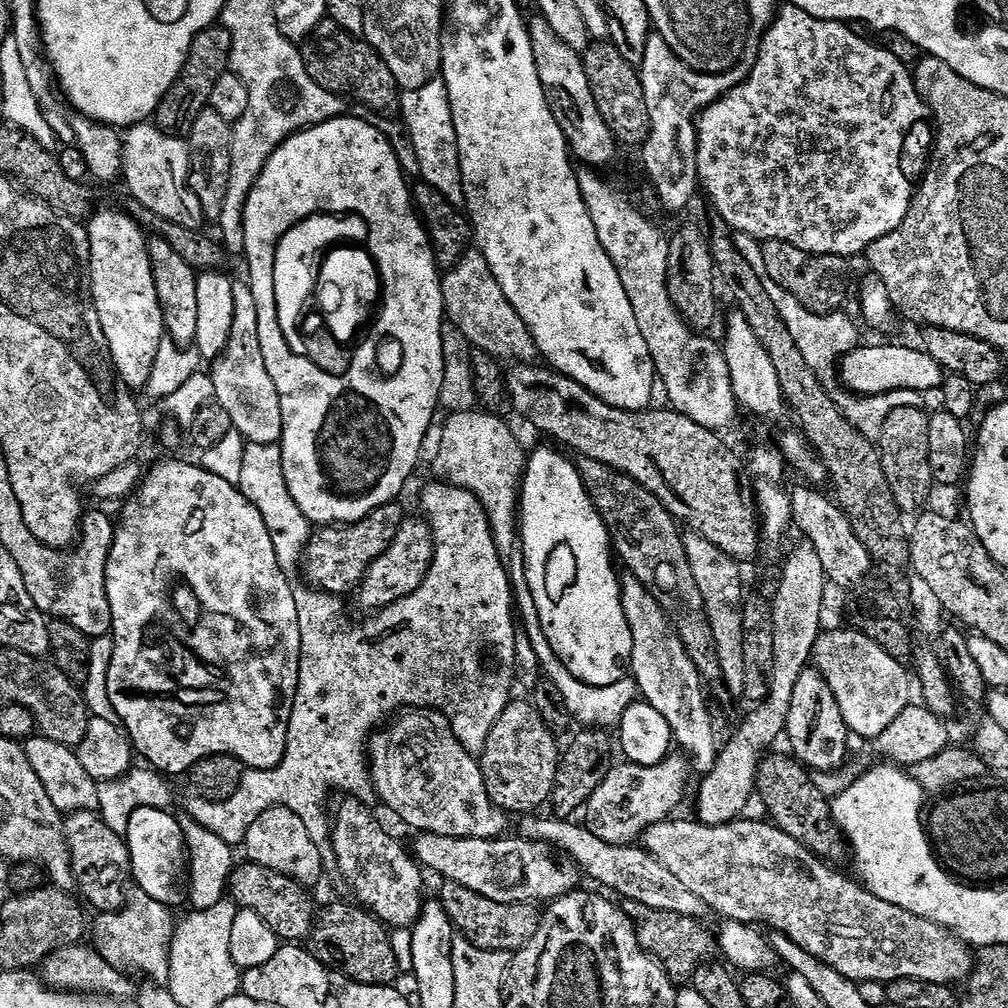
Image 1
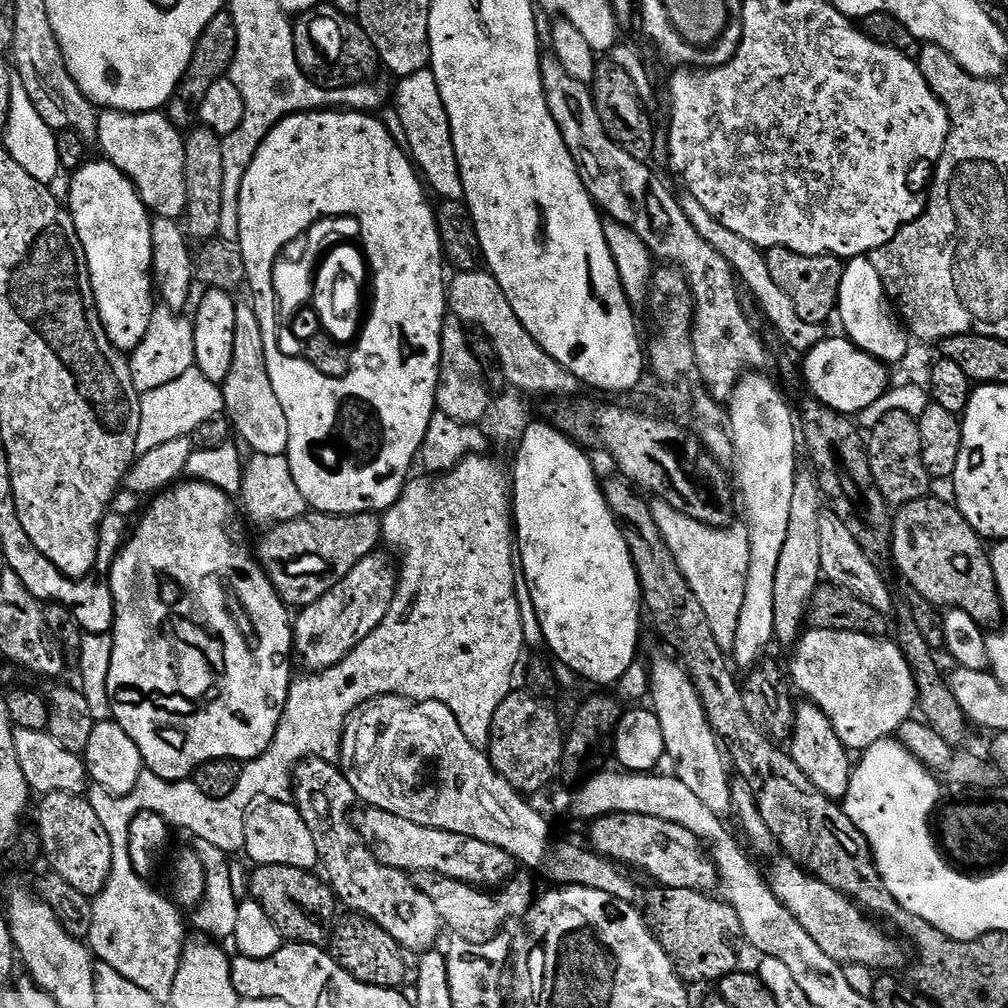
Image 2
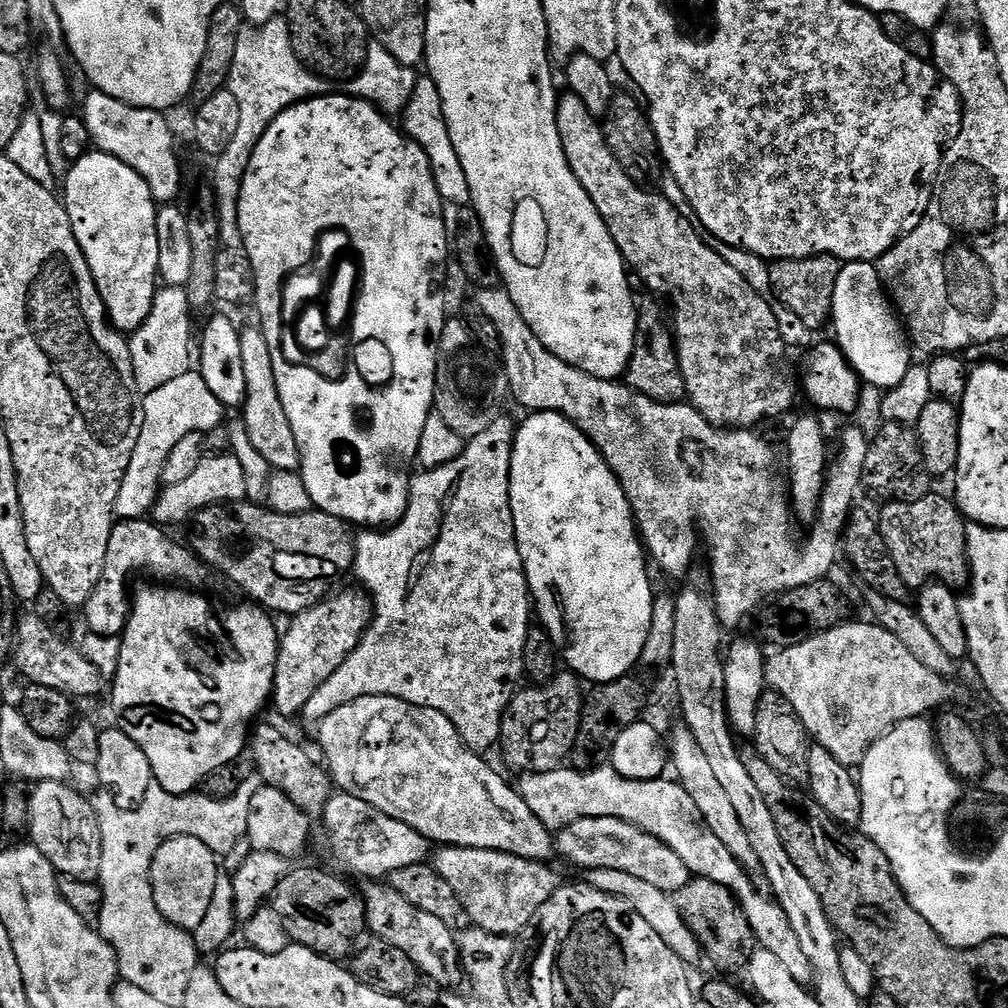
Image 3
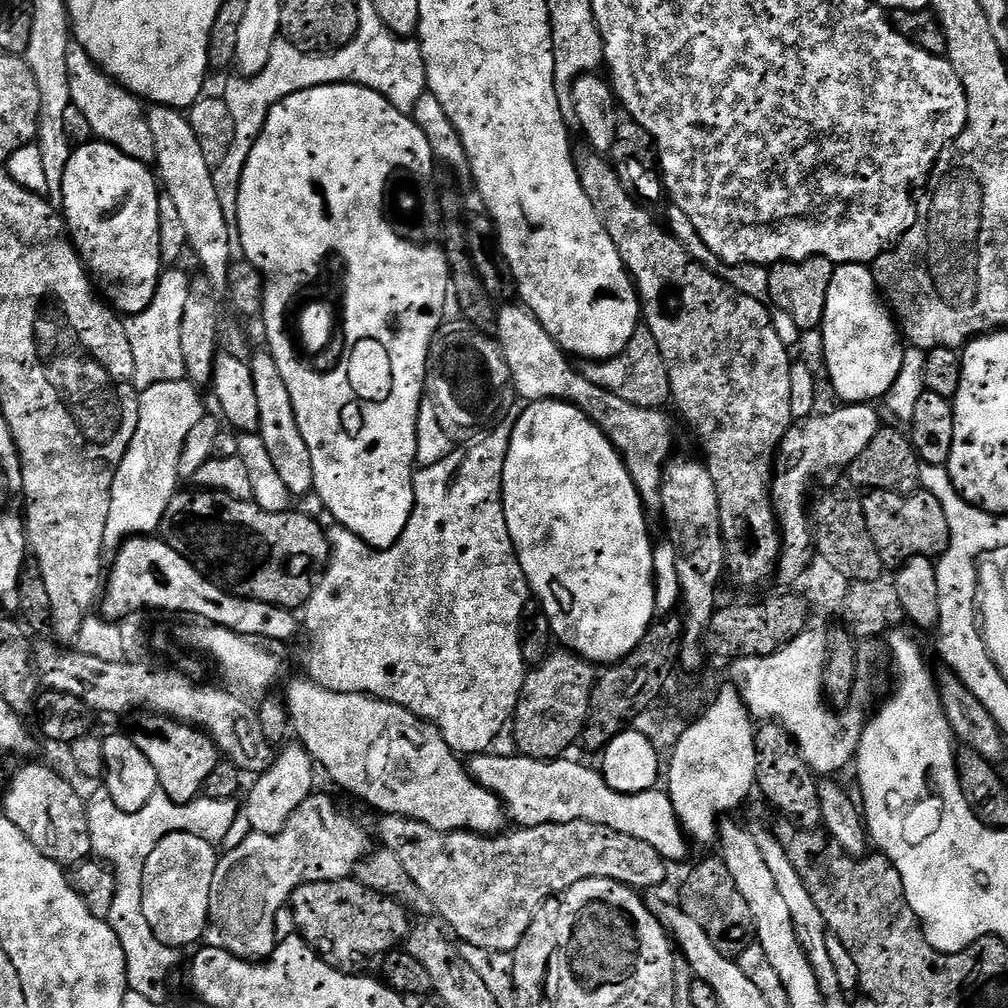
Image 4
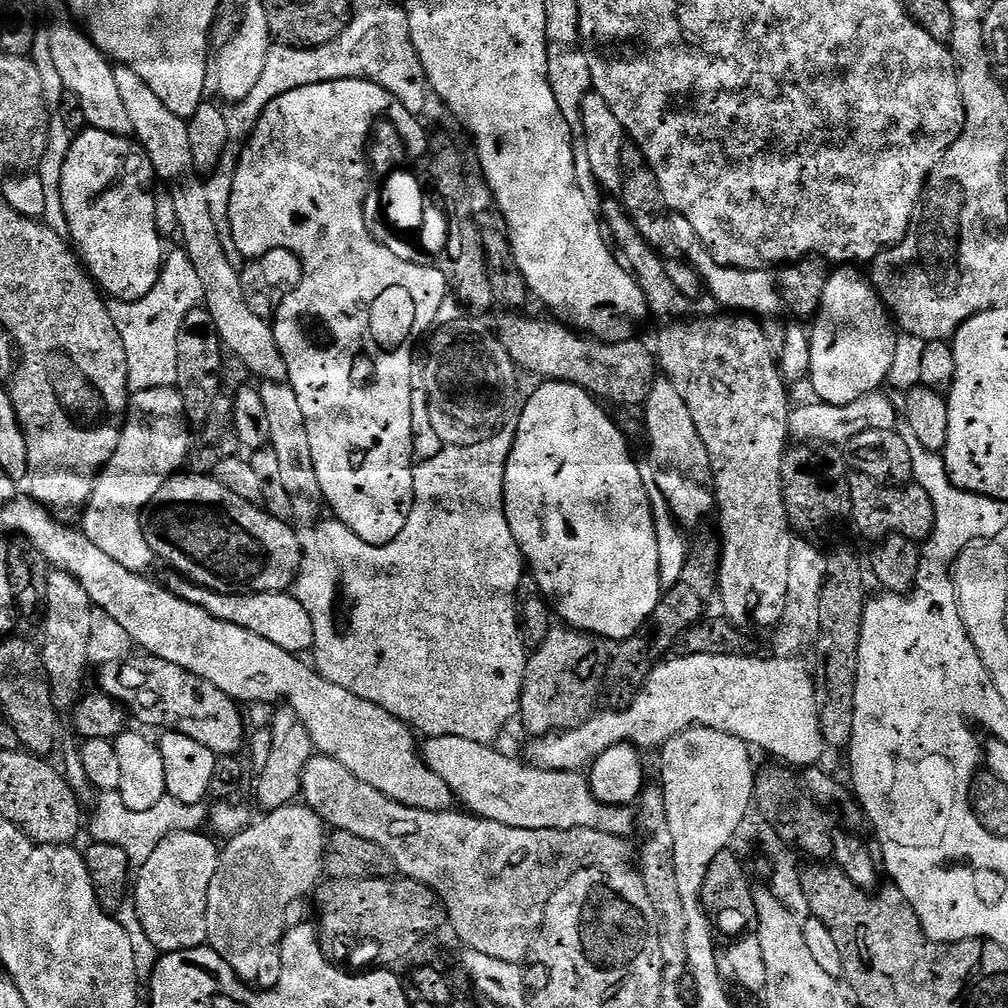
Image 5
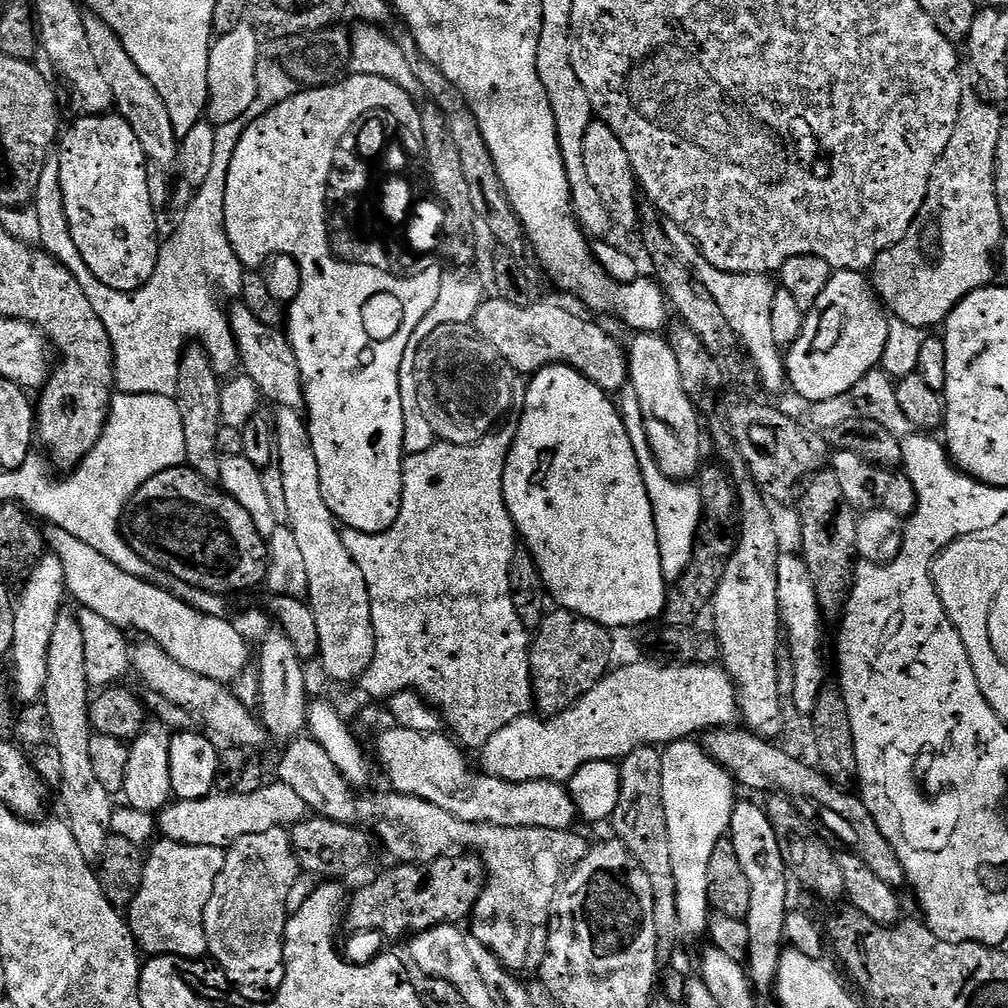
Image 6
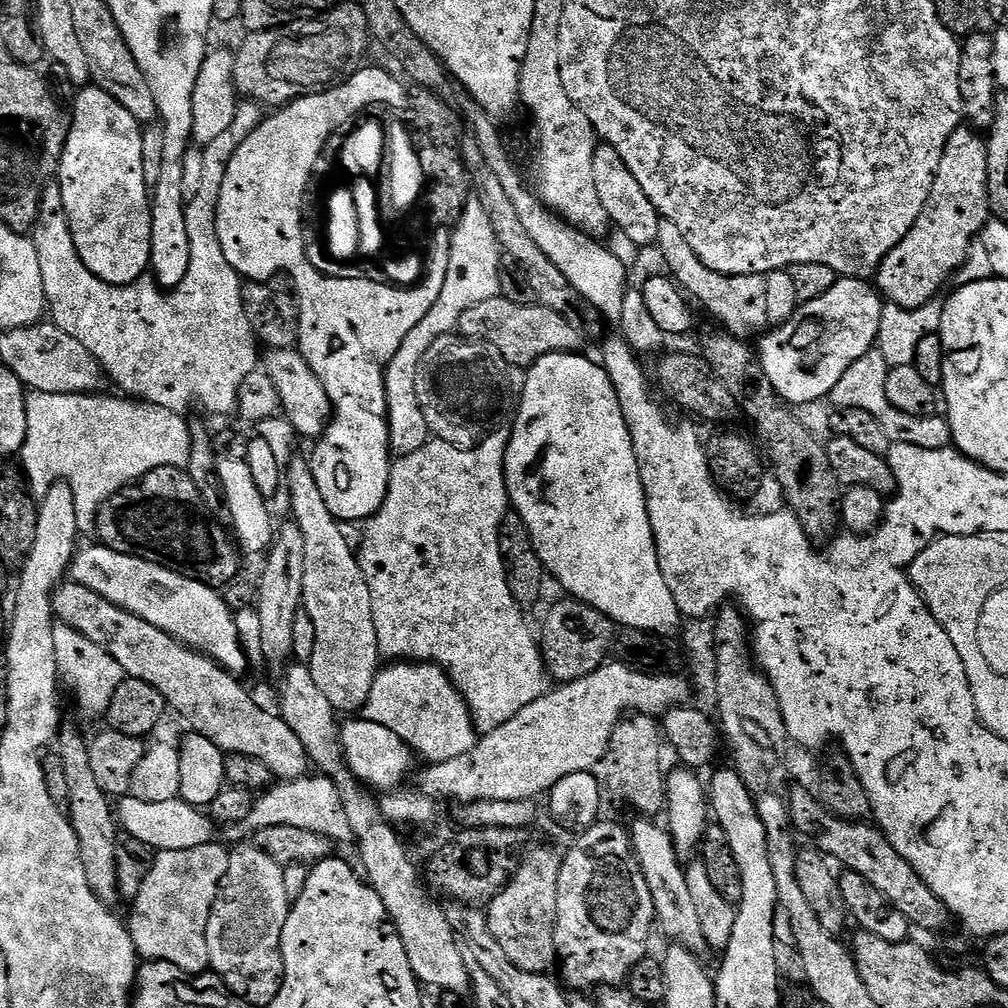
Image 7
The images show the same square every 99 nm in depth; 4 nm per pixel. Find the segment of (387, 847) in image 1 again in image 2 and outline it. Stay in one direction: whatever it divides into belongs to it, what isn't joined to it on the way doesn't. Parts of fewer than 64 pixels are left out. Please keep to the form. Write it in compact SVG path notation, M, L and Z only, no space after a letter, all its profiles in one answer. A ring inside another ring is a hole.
M309 756L308 759L300 761L296 765L292 777L292 796L306 826L310 826L310 834L314 837L314 846L318 850L320 859L319 867L324 868L323 879L328 887L336 893L337 901L343 907L345 904L349 913L365 916L367 920L372 920L378 926L382 926L382 930L386 930L386 934L390 934L390 938L394 938L394 942L398 942L401 948L409 953L423 954L433 951L437 947L436 939L439 938L440 932L442 933L438 910L434 910L430 898L426 898L426 894L422 894L418 890L409 873L378 862L378 858L368 849L368 845L365 844L362 837L356 833L355 823L350 817L353 815L358 801L354 794L354 786L350 786L350 782L346 782L339 767L333 761L322 760L317 756Z

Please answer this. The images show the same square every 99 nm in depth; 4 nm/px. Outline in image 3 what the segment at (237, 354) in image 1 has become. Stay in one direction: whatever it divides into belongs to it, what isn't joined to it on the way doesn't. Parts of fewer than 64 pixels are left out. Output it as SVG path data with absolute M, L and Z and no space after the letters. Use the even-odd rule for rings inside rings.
M245 327L241 331L240 341L246 388L246 398L242 405L243 431L248 432L254 449L266 458L272 470L296 472L300 466L300 451L298 442L294 438L294 430L290 430L290 418L286 418L286 410L282 410L282 398L278 394L278 386L274 378L272 351L268 345L268 337L259 327L248 329Z

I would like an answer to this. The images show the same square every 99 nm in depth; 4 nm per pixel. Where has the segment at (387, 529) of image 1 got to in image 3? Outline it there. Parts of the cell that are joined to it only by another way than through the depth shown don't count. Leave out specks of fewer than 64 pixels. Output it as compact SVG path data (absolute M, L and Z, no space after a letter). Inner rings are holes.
M243 499L229 504L211 504L198 510L190 521L191 528L190 547L203 564L208 565L213 573L221 572L234 587L241 588L249 601L272 614L285 612L288 618L327 597L333 591L332 583L339 576L346 575L352 563L354 566L358 560L357 537L348 521L319 510L282 514L273 512L263 503L251 503Z

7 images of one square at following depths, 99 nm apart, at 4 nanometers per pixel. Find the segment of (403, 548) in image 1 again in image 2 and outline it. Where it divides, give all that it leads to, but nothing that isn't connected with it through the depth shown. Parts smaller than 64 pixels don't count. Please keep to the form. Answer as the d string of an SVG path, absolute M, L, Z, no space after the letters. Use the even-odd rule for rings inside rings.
M377 550L362 558L362 561L358 562L358 565L354 566L354 569L350 570L350 573L346 574L333 590L328 590L317 602L311 603L297 613L298 618L295 617L293 623L293 647L297 661L299 665L301 662L305 671L315 674L334 667L385 620L386 614L389 613L389 606L396 597L399 573L395 567L388 568L388 560L383 552L385 551Z

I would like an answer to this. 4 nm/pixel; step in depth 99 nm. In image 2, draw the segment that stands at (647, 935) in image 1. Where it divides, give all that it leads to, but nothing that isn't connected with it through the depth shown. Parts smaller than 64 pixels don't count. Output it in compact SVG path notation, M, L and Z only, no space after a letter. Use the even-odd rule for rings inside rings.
M670 888L666 894L660 892L649 898L650 910L647 908L646 919L685 985L715 985L741 967L740 947L746 944L744 931L742 922L738 922L738 914L727 900L715 900L715 895L689 888Z

